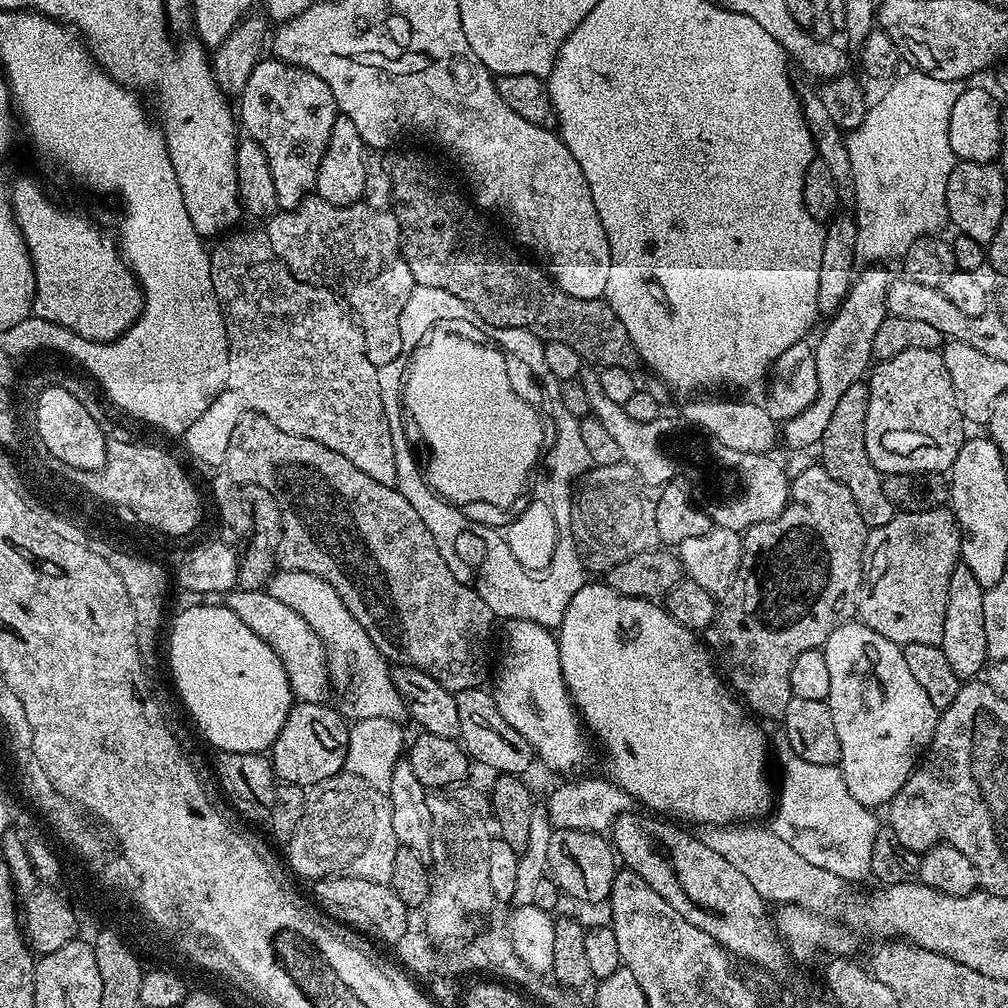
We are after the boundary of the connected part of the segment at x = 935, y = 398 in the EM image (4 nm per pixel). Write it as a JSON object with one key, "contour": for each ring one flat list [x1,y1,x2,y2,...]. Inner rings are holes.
{"contour":[[902,350,902,354,894,354,894,358,879,361,871,369,871,376,872,380,867,381,870,402,866,410,866,454,870,454,870,462,874,462,882,474,947,473,964,445,966,421,956,405,954,386,950,386,950,374,946,374,943,355,937,350]]}

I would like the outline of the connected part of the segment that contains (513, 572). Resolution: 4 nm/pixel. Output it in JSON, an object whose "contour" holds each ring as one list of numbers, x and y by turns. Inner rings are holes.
{"contour":[[558,414,554,417,556,437,554,446,547,453,546,468,548,464,548,476,543,476,543,471,532,472,532,490,534,496,542,504,552,504,554,510,558,510,558,518,561,523,562,538,554,538,550,558,546,566,540,570,526,570,512,552,504,548,504,544,488,530,482,530,488,522,474,522,470,529,478,534,486,544,485,561,475,573,474,587,477,594,490,606,493,617,505,616,505,621,529,620,538,622,542,627,549,630,559,629,564,612,570,606,574,594,586,582,586,569,581,560,576,543,572,537,572,502,569,499,568,480,579,481,580,477,593,467,592,459,582,443,582,430,580,429,581,417,574,414]]}

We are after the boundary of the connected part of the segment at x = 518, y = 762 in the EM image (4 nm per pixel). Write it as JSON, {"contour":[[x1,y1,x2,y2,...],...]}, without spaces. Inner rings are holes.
{"contour":[[483,687,467,688,455,693,458,706,458,722,460,723,459,739,462,741,469,757,488,768,493,768,496,774,524,774,524,771,534,761,534,753,530,742,502,718,498,706,494,702,491,691]]}

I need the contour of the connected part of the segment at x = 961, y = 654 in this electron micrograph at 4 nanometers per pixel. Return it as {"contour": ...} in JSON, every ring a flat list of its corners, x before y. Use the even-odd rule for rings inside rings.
{"contour":[[963,562,957,563,950,574,950,586,946,594,946,630,942,630,941,650,946,654,948,668,961,681,968,682,985,671,989,663,986,646,986,631,983,625,982,600,985,588]]}

